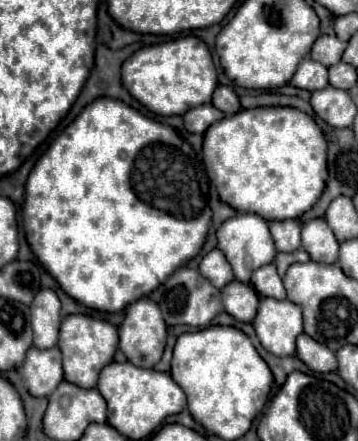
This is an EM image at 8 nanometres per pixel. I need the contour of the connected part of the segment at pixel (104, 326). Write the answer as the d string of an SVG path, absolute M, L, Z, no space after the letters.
M73 314L63 318L59 334L59 350L63 354L65 380L79 388L95 388L97 376L103 366L107 366L117 350L117 328L105 320L97 320L83 314Z

